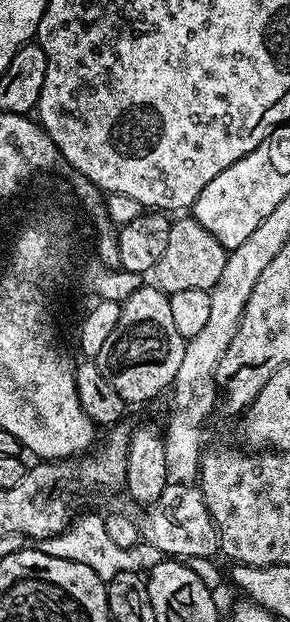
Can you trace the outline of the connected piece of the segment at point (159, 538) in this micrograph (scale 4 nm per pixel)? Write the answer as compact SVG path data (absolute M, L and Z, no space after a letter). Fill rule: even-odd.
M170 482L166 490L158 498L158 502L147 505L143 509L144 517L139 517L139 535L143 543L148 543L150 547L157 548L160 554L168 558L188 558L184 556L193 556L200 560L203 556L217 555L220 552L220 534L216 530L216 524L210 518L210 510L206 510L204 496L200 493L199 487L192 484L178 484Z

